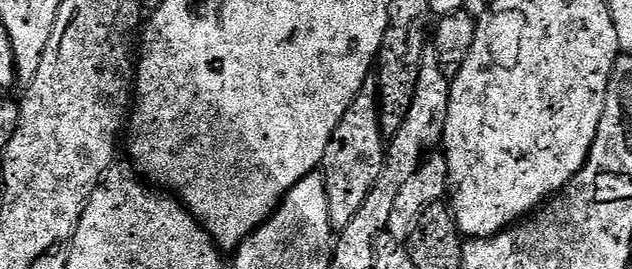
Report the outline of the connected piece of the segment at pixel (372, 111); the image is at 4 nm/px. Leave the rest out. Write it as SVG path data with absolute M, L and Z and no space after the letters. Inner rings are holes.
M371 74L363 82L355 102L347 106L347 112L335 126L335 134L331 134L331 142L327 142L327 150L321 159L319 171L325 177L327 214L334 233L340 234L351 223L351 218L355 218L359 206L367 202L367 194L371 194L385 165L386 151L387 137L379 126L377 78Z

